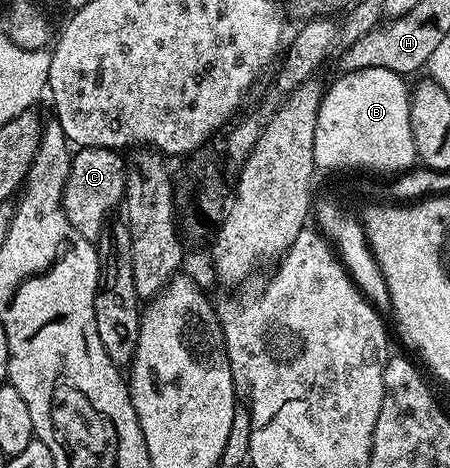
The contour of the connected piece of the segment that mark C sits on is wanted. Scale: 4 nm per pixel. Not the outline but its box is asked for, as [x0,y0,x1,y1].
[62,146,128,243]

